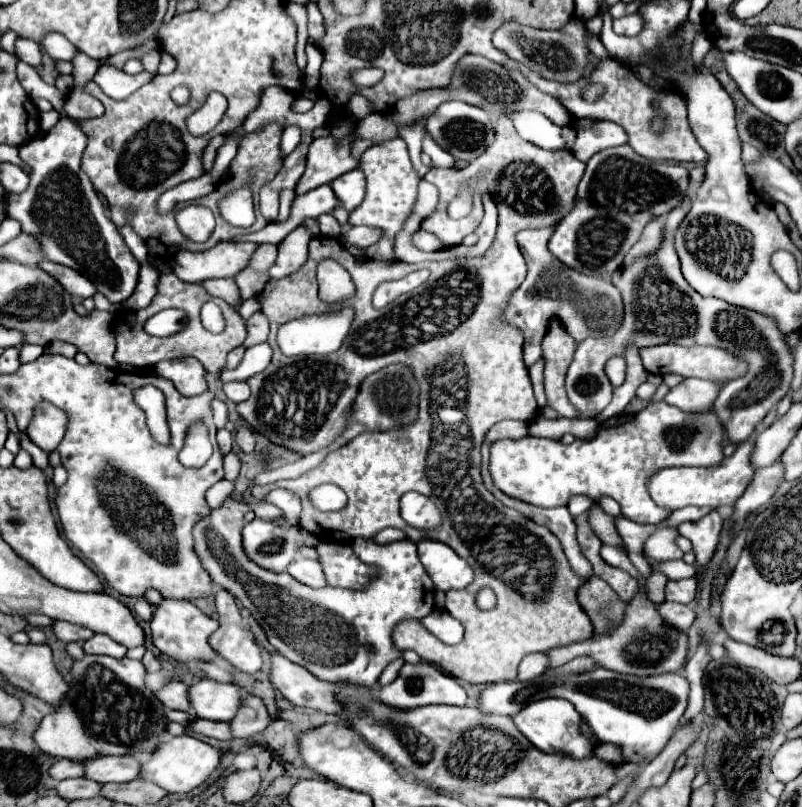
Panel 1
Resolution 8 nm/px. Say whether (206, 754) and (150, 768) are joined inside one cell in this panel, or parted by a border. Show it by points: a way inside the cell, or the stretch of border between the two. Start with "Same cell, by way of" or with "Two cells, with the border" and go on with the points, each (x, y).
Same cell, by way of (180, 757)

